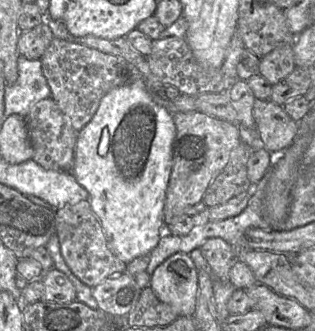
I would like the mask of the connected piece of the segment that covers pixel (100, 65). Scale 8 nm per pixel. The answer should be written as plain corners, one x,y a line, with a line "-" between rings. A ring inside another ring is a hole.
53,37
40,60
43,75
51,91
51,98
77,132
92,119
106,93
115,87
130,85
137,81
142,81
152,100
171,114
197,110
194,96
180,93
176,98
170,99
161,91
164,84
160,81
148,80
133,64
124,58
103,53
82,44

